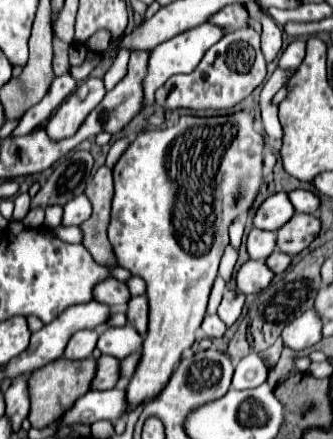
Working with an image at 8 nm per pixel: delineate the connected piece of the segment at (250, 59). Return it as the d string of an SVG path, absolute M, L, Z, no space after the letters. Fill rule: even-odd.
M253 27L237 29L237 33L227 33L213 45L193 73L169 77L169 81L157 89L155 103L163 109L229 109L261 85L265 75L267 61L261 51L261 35Z

